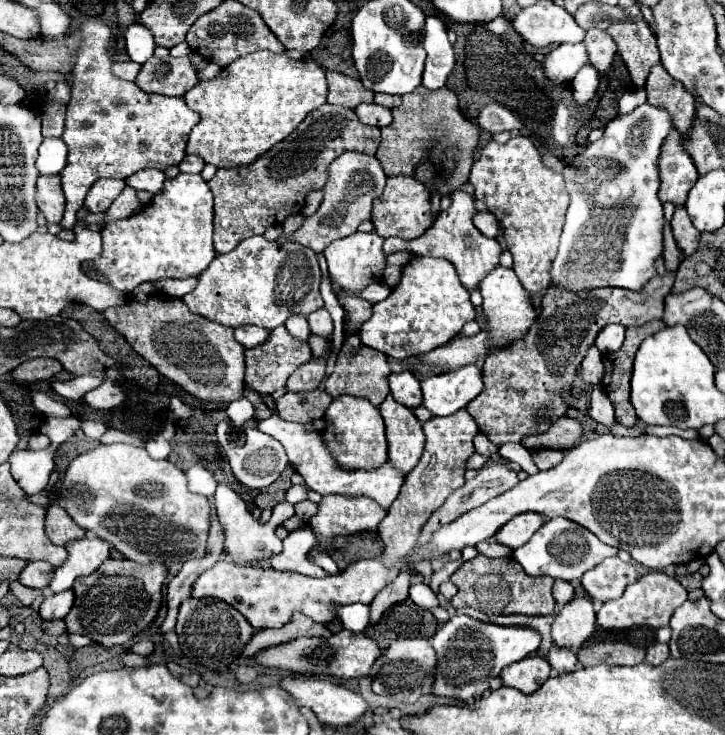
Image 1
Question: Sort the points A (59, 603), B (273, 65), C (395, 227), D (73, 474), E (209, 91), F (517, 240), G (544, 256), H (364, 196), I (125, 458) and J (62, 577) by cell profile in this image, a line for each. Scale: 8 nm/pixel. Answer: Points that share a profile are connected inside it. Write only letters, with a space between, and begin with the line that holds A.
A
B E
C
D I
F G
H
J

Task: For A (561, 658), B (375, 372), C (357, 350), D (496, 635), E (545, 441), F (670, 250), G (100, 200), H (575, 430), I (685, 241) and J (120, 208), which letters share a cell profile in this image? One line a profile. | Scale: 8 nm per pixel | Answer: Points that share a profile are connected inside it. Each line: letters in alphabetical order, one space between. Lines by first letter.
A
B C
D
E H
F
G
I
J

